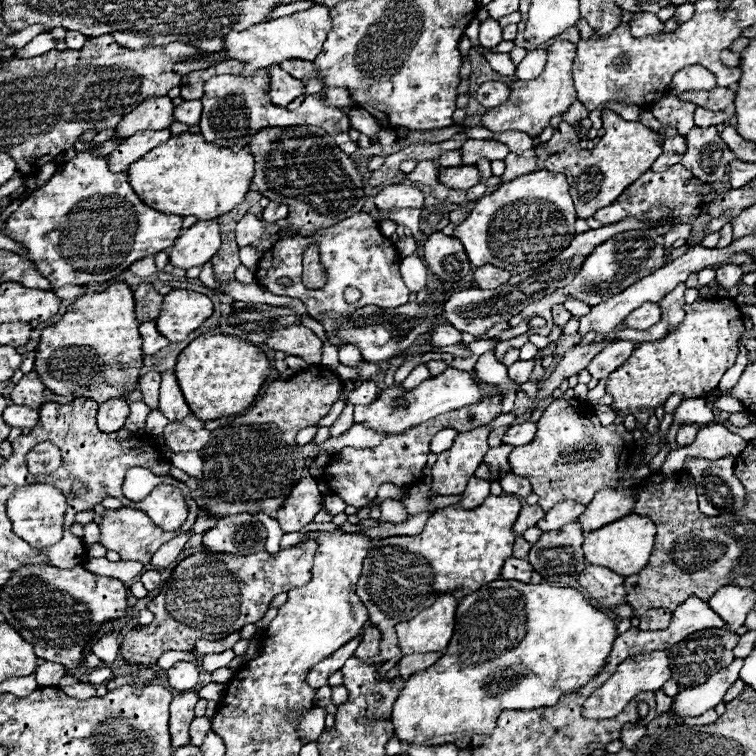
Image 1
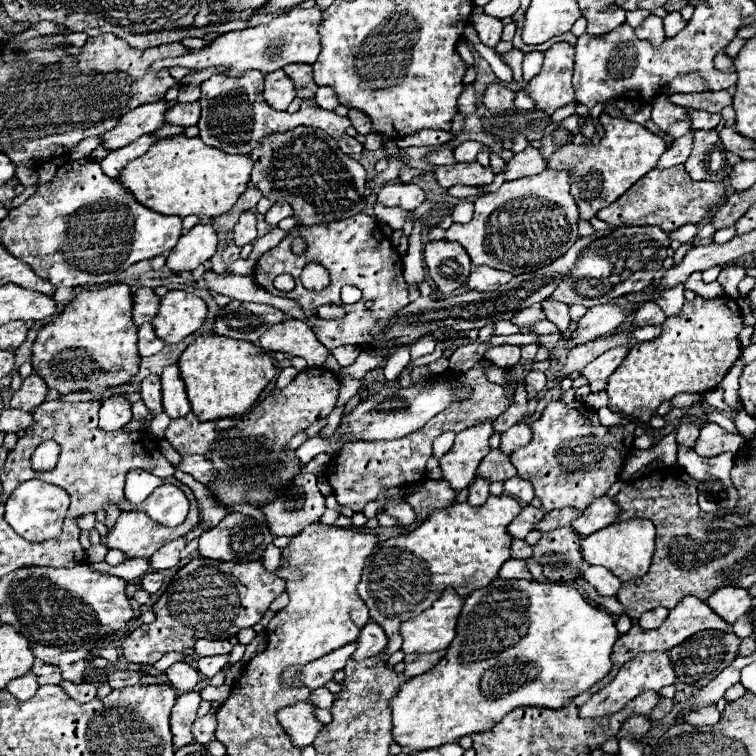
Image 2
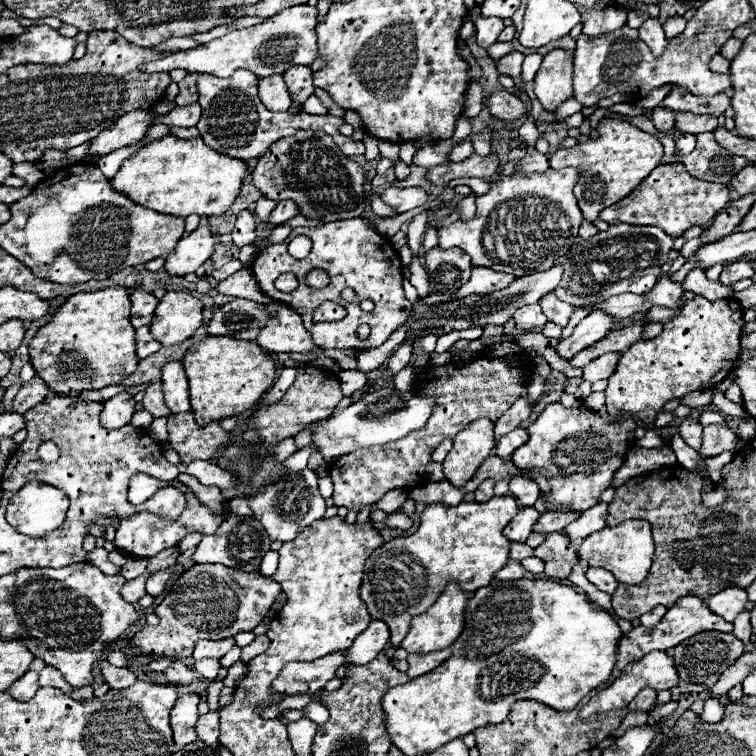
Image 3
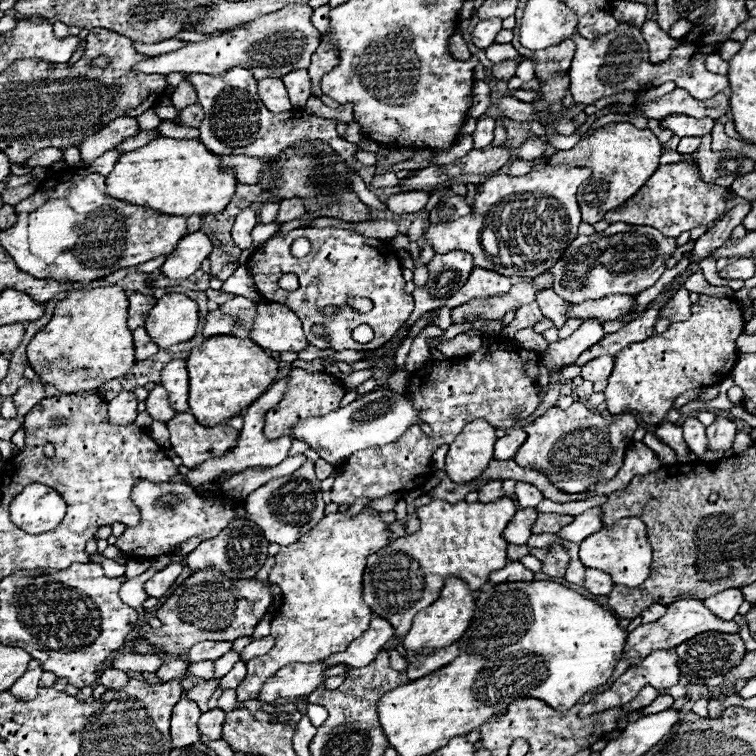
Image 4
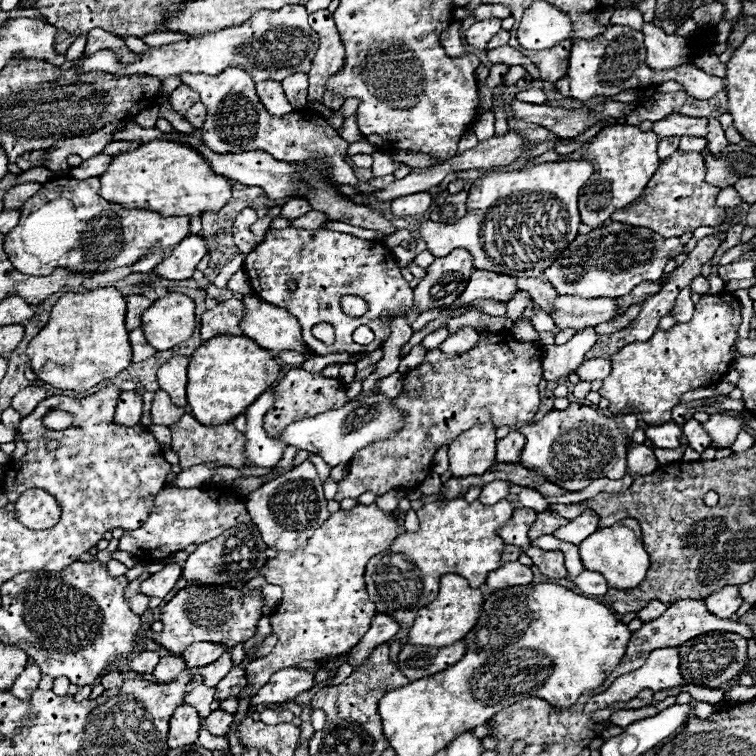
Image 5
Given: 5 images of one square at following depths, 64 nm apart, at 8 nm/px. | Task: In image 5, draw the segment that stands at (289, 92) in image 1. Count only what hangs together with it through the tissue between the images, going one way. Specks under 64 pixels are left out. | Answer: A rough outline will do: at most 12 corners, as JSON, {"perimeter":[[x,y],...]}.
{"perimeter":[[258,82],[256,90],[272,116],[294,110],[280,82]]}

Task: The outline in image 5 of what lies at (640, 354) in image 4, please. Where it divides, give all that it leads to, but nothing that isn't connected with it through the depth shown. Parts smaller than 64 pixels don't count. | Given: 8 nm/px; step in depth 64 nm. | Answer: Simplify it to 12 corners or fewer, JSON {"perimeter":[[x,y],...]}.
{"perimeter":[[704,294],[690,322],[612,354],[608,410],[664,424],[728,374],[740,302]]}

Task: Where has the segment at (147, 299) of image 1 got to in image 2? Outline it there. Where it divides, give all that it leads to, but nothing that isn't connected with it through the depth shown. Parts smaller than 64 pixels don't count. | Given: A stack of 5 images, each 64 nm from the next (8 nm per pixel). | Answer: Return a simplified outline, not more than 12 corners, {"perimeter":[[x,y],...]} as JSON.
{"perimeter":[[152,288],[134,292],[134,324],[152,322],[160,296]]}

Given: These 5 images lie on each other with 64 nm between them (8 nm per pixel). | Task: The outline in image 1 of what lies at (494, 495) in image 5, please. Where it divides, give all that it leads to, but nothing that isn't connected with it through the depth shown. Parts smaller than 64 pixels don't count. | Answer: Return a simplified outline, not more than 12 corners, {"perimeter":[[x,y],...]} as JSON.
{"perimeter":[[472,476],[458,506],[472,510],[488,498],[490,482]]}

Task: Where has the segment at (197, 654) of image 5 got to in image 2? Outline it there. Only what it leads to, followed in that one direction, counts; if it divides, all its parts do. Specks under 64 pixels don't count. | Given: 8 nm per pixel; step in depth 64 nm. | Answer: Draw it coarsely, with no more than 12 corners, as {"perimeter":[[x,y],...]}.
{"perimeter":[[236,636],[226,640],[198,640],[196,656],[228,654],[238,644]]}

